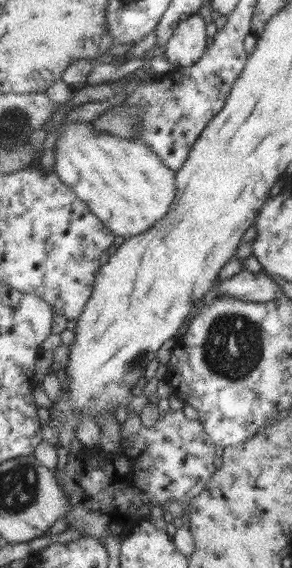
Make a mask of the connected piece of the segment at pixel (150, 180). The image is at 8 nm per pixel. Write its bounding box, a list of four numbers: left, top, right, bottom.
[54,121,176,238]

